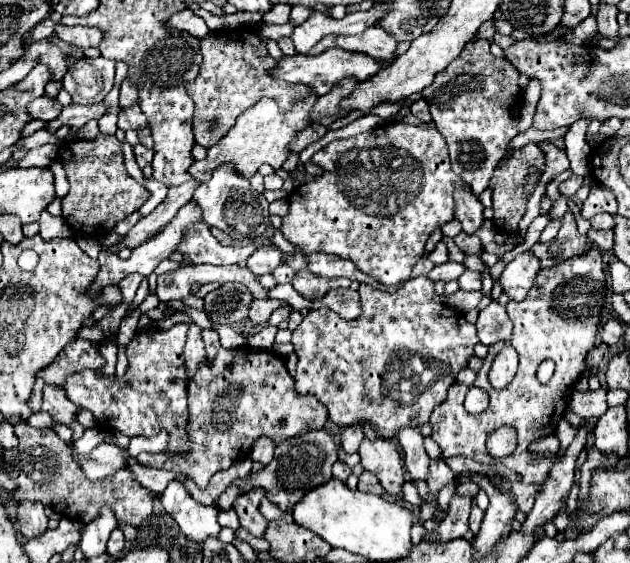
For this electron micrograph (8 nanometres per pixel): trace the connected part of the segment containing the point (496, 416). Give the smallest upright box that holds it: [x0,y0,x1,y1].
[431,248,607,484]

